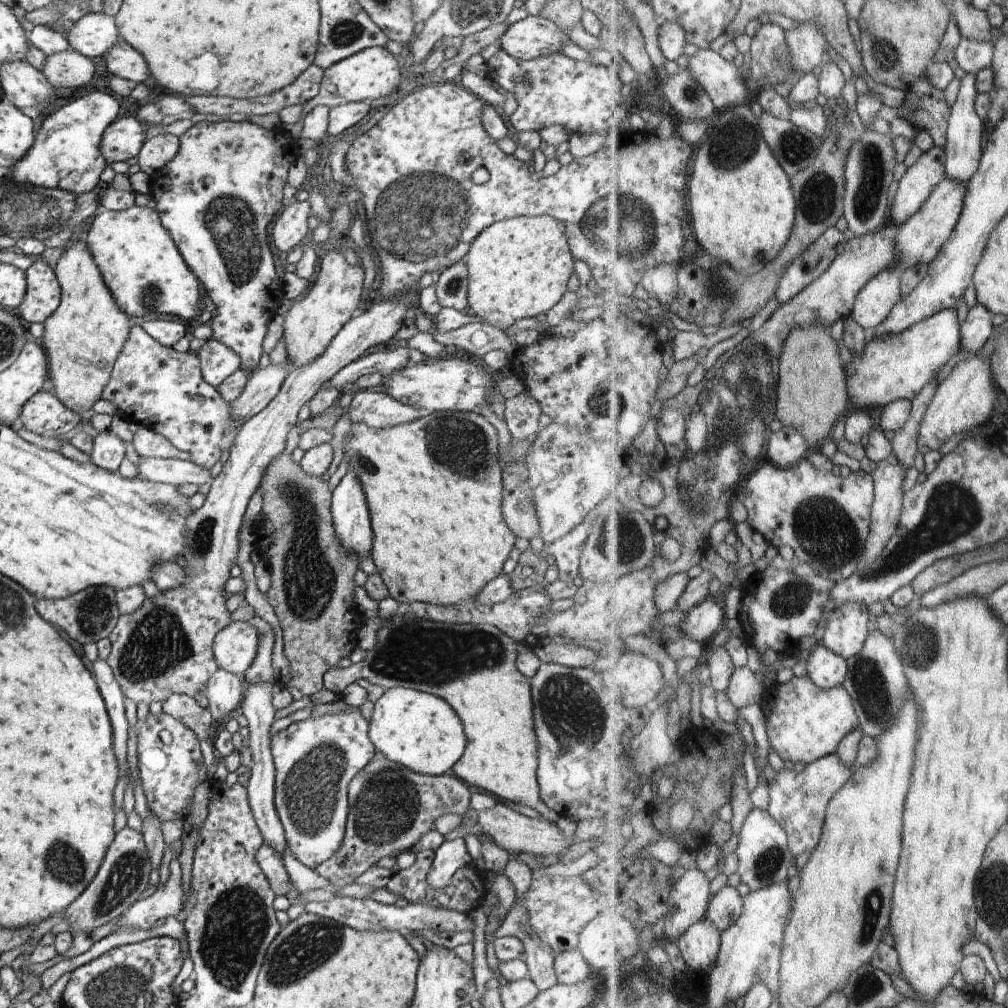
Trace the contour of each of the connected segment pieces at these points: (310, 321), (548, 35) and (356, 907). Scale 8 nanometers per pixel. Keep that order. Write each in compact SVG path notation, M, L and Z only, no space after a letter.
M343 249L327 250L322 255L320 272L314 286L300 302L296 302L284 316L283 336L286 342L287 358L292 368L306 366L324 354L330 342L342 327L352 318L363 298L364 269L346 262Z
M529 14L508 26L497 42L503 53L524 61L561 52L564 33L550 19Z
M338 896L334 900L314 901L309 899L304 907L304 911L330 918L340 924L352 927L353 929L365 931L379 930L398 931L400 928L408 928L410 930L424 930L424 928L434 928L436 930L446 930L446 932L460 932L462 930L474 930L474 920L469 913L461 913L460 911L450 910L438 906L436 903L409 903L406 907L397 905L386 905L377 902L370 897L357 899L350 896Z

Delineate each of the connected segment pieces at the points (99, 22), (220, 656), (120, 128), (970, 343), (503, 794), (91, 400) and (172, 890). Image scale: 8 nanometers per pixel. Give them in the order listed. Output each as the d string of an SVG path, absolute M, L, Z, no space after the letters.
M90 12L74 22L65 37L76 52L88 58L102 58L120 36L113 16Z
M231 621L214 639L214 660L218 669L232 674L244 674L254 658L259 644L259 634L250 622Z
M136 116L116 118L102 134L100 152L106 164L122 162L138 156L146 141L146 130L150 124L140 122Z
M978 302L977 305L969 311L968 318L962 326L962 351L969 355L980 354L996 330L996 313L990 310L988 306Z
M396 612L391 618L383 618L378 630L376 646L367 650L364 660L352 663L348 668L329 669L323 674L323 686L334 694L340 694L356 680L368 680L370 684L382 686L384 690L404 687L424 691L443 698L462 720L468 742L464 754L452 767L451 773L465 782L472 790L491 793L500 800L530 806L548 822L558 823L560 816L548 808L540 798L537 782L538 740L534 732L532 712L531 679L526 678L518 668L518 642L506 633L501 633L492 624L456 625L438 624L420 620L414 614Z
M85 241L72 242L58 259L54 272L61 288L61 301L58 308L43 322L41 345L48 359L48 376L54 384L54 394L66 408L72 412L84 412L82 416L85 417L90 407L102 398L102 390L108 384L112 367L124 348L134 323L129 314L120 310L108 286L104 284L104 278L92 254L88 252Z
M180 840L171 844L176 850L176 858L169 864L169 878L163 886L157 887L156 891L143 900L136 901L118 920L114 931L122 926L132 926L132 928L150 929L154 922L168 916L176 916L184 908L184 890L182 890L182 872L178 856L182 850Z

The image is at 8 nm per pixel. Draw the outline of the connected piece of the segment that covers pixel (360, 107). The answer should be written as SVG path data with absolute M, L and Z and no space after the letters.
M368 100L350 102L329 108L327 134L342 136L349 132L354 124L358 124L368 114L369 110L370 103Z

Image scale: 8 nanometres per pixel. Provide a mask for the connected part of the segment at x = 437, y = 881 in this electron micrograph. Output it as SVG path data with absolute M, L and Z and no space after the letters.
M463 837L444 841L436 850L432 870L428 872L428 884L434 891L447 891L452 875L459 868L472 865L473 858Z

